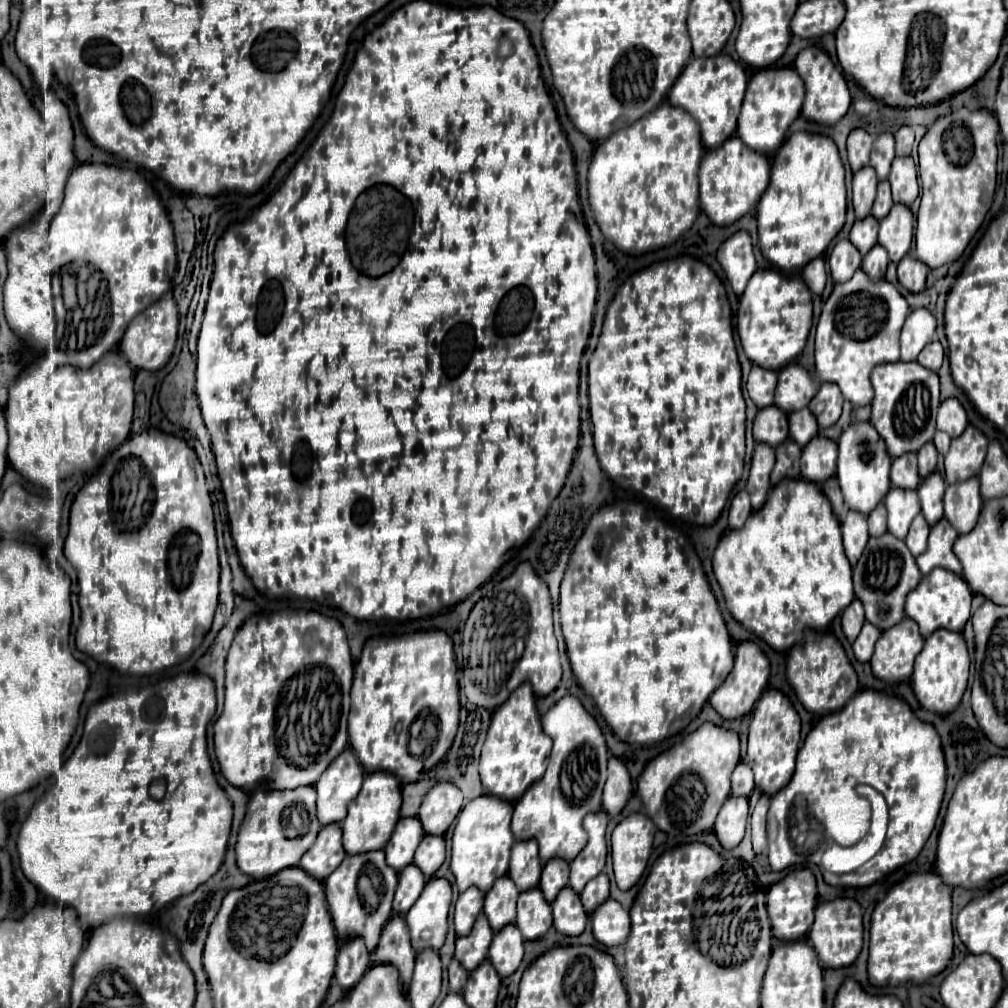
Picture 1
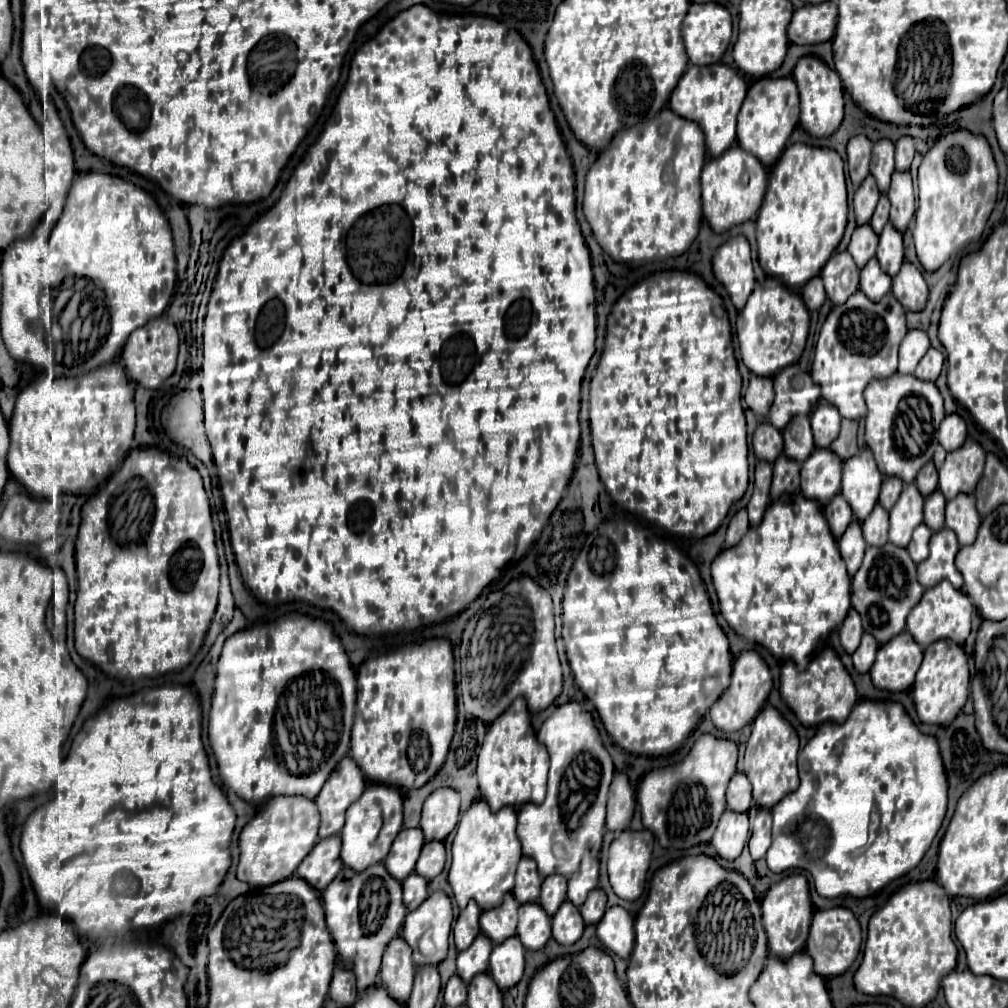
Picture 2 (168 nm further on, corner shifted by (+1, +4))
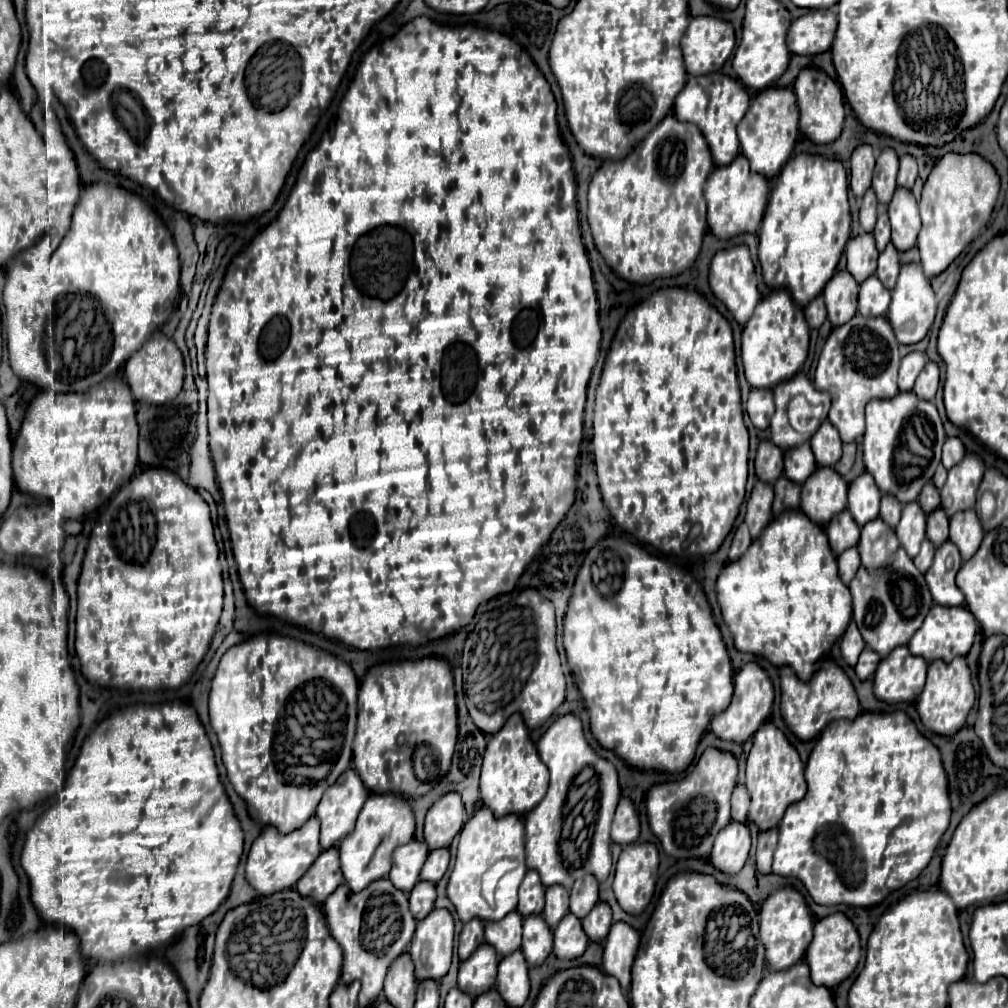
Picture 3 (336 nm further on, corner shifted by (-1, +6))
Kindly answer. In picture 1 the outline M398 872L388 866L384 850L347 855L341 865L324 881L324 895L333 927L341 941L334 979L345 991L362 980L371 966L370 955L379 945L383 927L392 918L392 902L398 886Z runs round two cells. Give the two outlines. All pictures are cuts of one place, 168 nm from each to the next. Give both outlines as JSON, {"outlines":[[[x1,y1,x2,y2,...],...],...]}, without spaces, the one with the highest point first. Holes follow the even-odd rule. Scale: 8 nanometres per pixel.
{"outlines":[[[384,850,347,855,324,881,324,895,335,933,341,942,363,938,368,954,379,945,383,927,392,918,392,902,398,886,398,872,388,866]],[[355,937,341,942,336,958,333,980,346,993,355,987,359,980,362,980,362,976,370,966,370,954,368,954,363,938]]]}

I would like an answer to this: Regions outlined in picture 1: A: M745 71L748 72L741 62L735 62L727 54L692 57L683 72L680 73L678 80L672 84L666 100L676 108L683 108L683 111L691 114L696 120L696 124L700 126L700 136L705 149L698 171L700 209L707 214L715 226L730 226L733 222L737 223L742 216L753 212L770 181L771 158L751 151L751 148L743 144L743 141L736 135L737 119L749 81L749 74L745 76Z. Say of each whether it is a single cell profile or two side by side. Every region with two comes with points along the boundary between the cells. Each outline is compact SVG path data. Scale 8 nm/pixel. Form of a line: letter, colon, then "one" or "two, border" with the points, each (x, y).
A: two, border (735, 135), (729, 136), (717, 147), (705, 150)

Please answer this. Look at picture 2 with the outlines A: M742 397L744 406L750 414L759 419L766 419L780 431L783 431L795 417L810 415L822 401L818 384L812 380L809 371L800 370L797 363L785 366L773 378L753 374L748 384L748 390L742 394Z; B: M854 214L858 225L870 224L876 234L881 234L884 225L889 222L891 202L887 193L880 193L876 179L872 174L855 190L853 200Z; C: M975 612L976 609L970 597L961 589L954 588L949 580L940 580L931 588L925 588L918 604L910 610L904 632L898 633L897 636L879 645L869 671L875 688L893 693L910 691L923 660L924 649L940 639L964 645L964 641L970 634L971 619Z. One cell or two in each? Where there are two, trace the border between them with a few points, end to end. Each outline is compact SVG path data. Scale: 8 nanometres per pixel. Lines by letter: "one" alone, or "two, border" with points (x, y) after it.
A: two, border (773, 378), (774, 398), (765, 418)
B: two, border (880, 193), (874, 208), (869, 223)
C: two, border (905, 630), (915, 639), (923, 649)

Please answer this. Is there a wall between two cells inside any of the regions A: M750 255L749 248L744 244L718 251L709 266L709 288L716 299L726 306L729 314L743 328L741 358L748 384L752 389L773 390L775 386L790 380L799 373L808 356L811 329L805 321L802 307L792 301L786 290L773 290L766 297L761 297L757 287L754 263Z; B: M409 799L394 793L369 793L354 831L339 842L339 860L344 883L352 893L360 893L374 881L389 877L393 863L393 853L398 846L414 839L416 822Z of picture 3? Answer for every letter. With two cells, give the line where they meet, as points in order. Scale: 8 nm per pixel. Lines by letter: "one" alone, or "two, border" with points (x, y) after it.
A: two, border (761, 297), (753, 312), (743, 327)
B: one

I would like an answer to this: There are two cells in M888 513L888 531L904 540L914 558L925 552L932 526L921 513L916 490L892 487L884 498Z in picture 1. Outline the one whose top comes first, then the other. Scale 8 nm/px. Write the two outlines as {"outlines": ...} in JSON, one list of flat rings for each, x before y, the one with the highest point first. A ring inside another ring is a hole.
{"outlines":[[[892,487,884,498,888,513,888,531,899,540,906,539,912,520,921,513,916,490]],[[919,513,914,520,912,520,909,533,907,533,904,542,914,558,917,559,920,554,925,552,928,546,928,537,931,528,932,526,929,526,929,523,925,520,925,517,922,516,922,513]]]}

